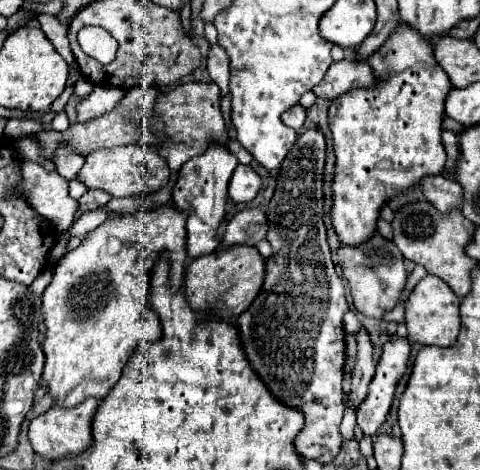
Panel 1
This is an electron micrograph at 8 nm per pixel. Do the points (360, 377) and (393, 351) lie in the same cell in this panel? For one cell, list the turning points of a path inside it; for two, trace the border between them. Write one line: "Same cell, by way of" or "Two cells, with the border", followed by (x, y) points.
Two cells, with the border (356, 408), (362, 403), (362, 400), (364, 400), (364, 398), (367, 396), (367, 389), (370, 380), (374, 377), (377, 364)

